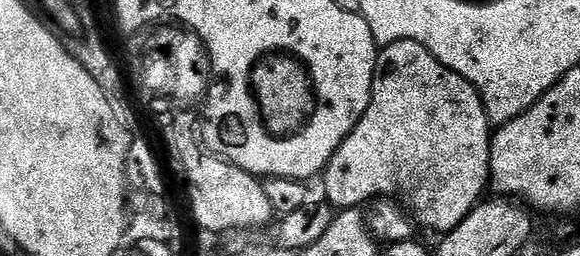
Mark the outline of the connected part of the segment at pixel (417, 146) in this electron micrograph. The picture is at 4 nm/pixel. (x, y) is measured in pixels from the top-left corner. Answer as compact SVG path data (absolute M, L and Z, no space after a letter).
M397 41L391 45L381 46L376 71L374 72L374 90L372 99L368 103L368 111L356 123L356 127L346 136L344 143L334 152L332 159L326 164L324 172L321 174L320 182L326 188L325 200L334 206L335 210L356 209L373 203L379 199L393 199L409 216L415 226L423 225L426 229L431 229L437 235L451 233L456 226L461 223L470 212L483 200L482 192L490 185L490 138L492 136L492 122L486 113L486 108L482 102L482 96L456 71L444 67L436 55L432 55L420 43L415 41Z

